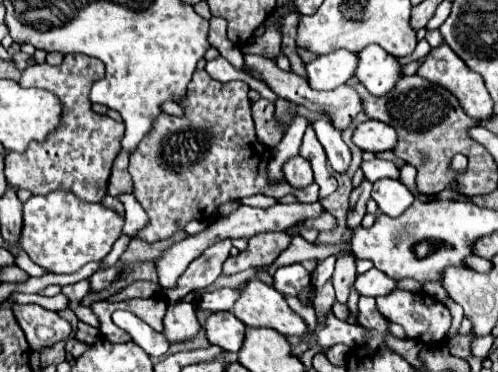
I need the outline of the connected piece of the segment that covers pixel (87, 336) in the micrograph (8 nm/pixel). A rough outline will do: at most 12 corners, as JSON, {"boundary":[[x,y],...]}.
{"boundary":[[83,321],[77,324],[75,339],[93,345],[99,331]]}

